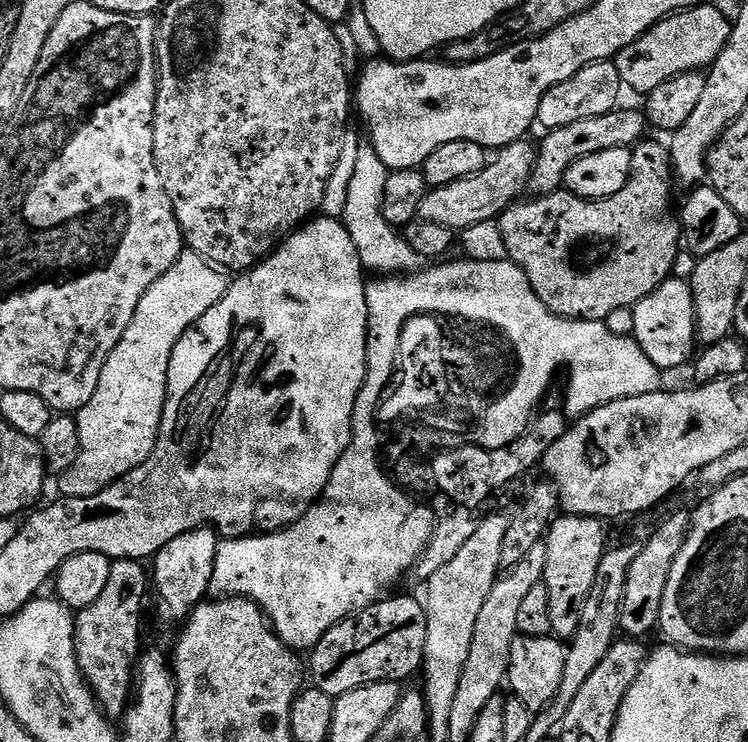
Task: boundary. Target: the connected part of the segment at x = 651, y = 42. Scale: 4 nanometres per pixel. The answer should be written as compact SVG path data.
M708 2L664 17L649 32L630 42L630 46L615 56L621 85L625 89L633 88L636 92L647 94L658 90L662 82L670 82L670 78L678 74L711 68L718 54L722 54L722 46L726 46L731 29L732 20L724 17L722 9Z

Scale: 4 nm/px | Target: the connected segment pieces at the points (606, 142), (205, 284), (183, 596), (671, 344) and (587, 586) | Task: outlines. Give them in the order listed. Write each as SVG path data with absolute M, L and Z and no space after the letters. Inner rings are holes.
M617 107L610 114L601 114L595 118L582 118L570 126L558 126L547 133L544 141L539 141L536 150L534 170L528 179L527 191L533 197L548 196L552 192L561 191L566 170L578 162L578 158L586 158L586 154L599 154L601 150L615 148L632 148L645 139L650 125L647 116L639 107ZM532 191L532 192L531 192Z
M185 250L178 262L174 262L174 266L170 266L170 270L166 270L166 274L162 274L162 278L158 278L158 282L154 282L146 294L142 294L142 302L138 302L138 310L134 310L134 318L130 318L130 326L126 326L122 342L114 346L110 358L106 358L106 366L102 366L102 378L98 378L98 390L94 390L94 398L90 398L90 402L86 402L86 406L75 413L80 453L78 458L74 458L74 466L70 466L70 470L59 477L61 497L86 498L98 494L115 480L130 474L130 470L142 466L146 458L150 458L168 397L170 354L178 338L182 338L182 334L186 334L186 330L198 322L206 310L210 310L222 299L229 283L227 271L209 264L197 252Z
M205 526L190 530L186 534L178 534L178 538L174 538L174 542L162 546L162 550L156 553L150 564L150 580L154 585L154 600L156 596L156 616L162 623L183 625L191 612L209 595L214 574L214 562L220 542L221 537L216 529Z
M676 279L662 282L654 294L646 294L646 298L642 298L642 302L632 309L632 336L640 343L642 350L646 350L646 358L650 358L650 362L661 370L680 368L688 359L689 363L698 344L692 285L687 279Z
M571 514L557 515L548 527L548 534L544 537L546 546L546 570L542 583L550 594L550 626L552 635L561 641L572 639L574 630L578 630L578 621L582 619L582 610L586 606L586 598L590 598L590 589L594 587L594 577L598 574L598 566L606 551L604 544L605 521L597 520L594 516L573 516Z

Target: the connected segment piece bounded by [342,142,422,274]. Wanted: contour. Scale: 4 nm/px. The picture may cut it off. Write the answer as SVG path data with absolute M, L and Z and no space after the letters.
M361 143L355 163L354 175L351 176L350 190L347 191L346 208L342 217L345 230L350 234L358 252L360 263L369 273L376 274L379 268L384 270L416 270L422 261L414 250L410 250L410 242L404 240L397 229L382 218L382 193L386 190L386 178L390 169L378 158L371 143Z

